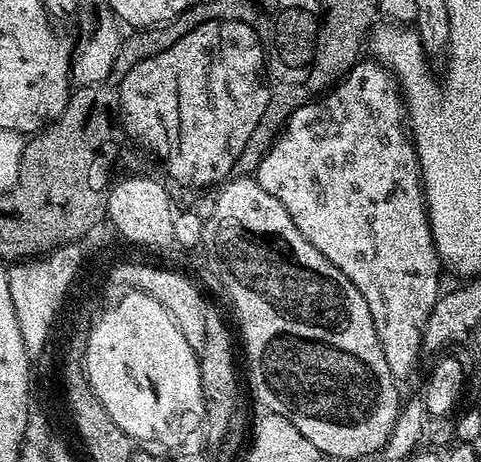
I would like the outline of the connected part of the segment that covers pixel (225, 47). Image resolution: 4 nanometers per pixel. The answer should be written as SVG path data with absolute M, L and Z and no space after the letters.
M205 24L205 28L197 28L193 36L185 36L185 40L177 44L177 48L169 48L165 56L157 56L157 52L150 52L148 57L141 56L141 64L125 73L118 96L124 100L129 132L155 149L156 157L161 160L166 174L175 183L182 184L185 188L197 188L196 190L212 189L217 186L217 176L225 176L225 172L229 172L233 156L237 156L237 152L241 153L241 144L246 144L245 136L254 131L253 124L257 126L257 116L261 116L261 108L265 108L265 88L261 88L261 52L257 52L257 40L253 40L253 32L249 32L249 28L241 28L241 24Z

